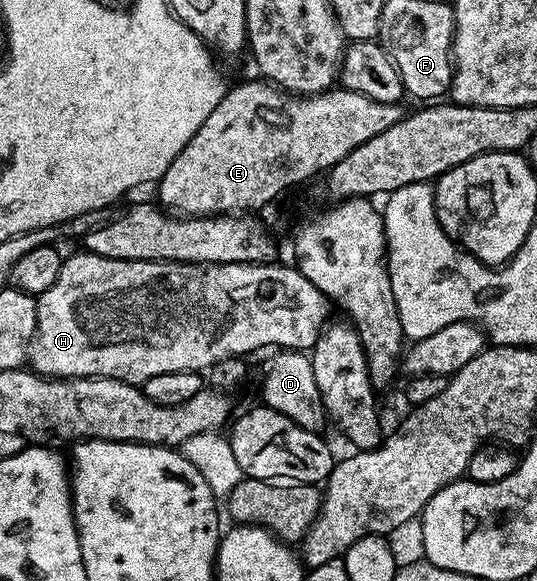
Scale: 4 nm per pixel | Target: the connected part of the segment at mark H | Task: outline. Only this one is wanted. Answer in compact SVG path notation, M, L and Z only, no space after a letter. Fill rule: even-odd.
M80 250L77 256L72 256L63 261L60 265L60 273L54 282L54 286L50 286L50 290L46 290L36 302L36 337L32 339L32 346L28 349L28 360L30 361L31 371L38 372L42 376L49 378L63 378L73 380L74 378L90 378L91 376L101 376L102 378L110 378L111 380L121 380L127 384L142 386L150 378L154 378L157 374L174 374L175 372L198 372L203 373L212 367L213 364L222 362L231 356L241 358L247 357L247 352L256 352L259 348L268 348L271 344L277 344L275 347L280 350L311 350L316 345L316 339L320 337L320 332L329 323L328 308L330 309L330 301L315 288L315 286L306 279L295 266L288 268L281 262L269 262L266 264L179 264L178 262L170 262L169 260L115 260L114 258L102 258L98 254L87 250Z

